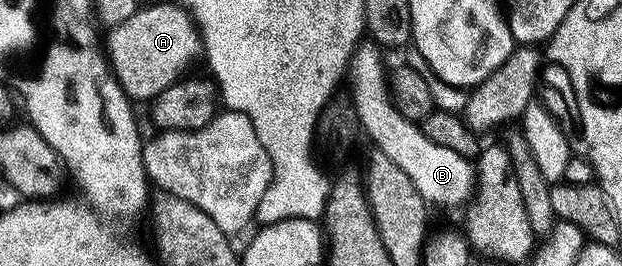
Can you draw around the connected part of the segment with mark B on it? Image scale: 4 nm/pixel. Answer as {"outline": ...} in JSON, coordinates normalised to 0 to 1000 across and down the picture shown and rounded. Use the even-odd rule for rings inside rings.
{"outline":[[[600,158],[582,162],[564,218],[559,252],[563,357],[579,444],[582,492],[600,526],[603,556],[624,586],[632,617],[664,677],[670,722],[695,778],[744,774],[762,748],[767,718],[767,639],[759,598],[743,594],[735,571],[699,541],[680,504],[666,459],[651,451],[637,417],[627,368],[627,312],[622,252],[616,233],[614,184]]]}

